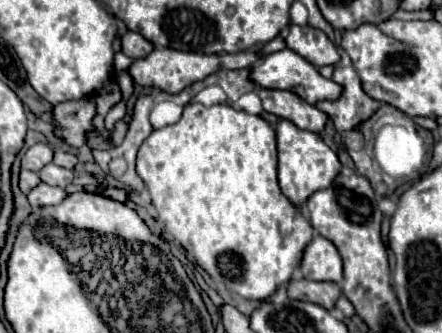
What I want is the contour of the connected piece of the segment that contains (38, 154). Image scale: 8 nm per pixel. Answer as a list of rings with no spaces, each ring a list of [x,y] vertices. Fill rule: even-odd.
[[[36,143],[32,145],[24,157],[22,157],[22,169],[28,171],[40,171],[44,165],[48,165],[52,161],[52,147],[44,145],[44,143]]]

